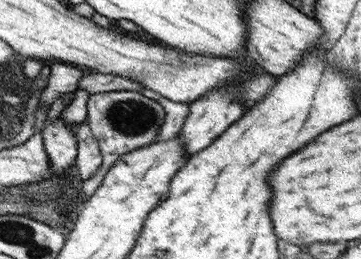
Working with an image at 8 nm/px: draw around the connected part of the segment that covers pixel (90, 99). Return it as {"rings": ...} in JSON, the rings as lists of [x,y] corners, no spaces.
{"rings":[[[107,91],[90,94],[86,99],[86,111],[84,122],[96,138],[102,163],[96,174],[79,183],[78,197],[83,201],[100,186],[107,169],[119,158],[119,155],[155,141],[165,116],[165,111],[160,104],[137,91]]]}

